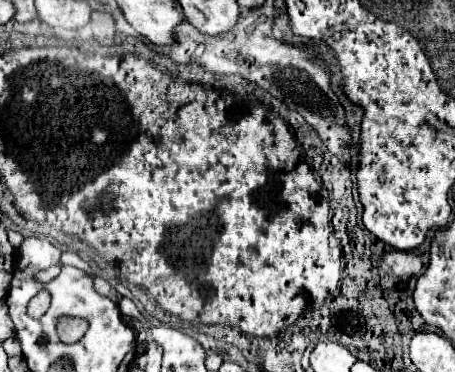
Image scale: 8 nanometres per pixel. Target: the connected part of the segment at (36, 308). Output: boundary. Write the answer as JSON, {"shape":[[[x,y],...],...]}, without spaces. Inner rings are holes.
{"shape":[[[45,289],[33,297],[27,307],[27,313],[34,319],[39,319],[49,308],[51,296]]]}

